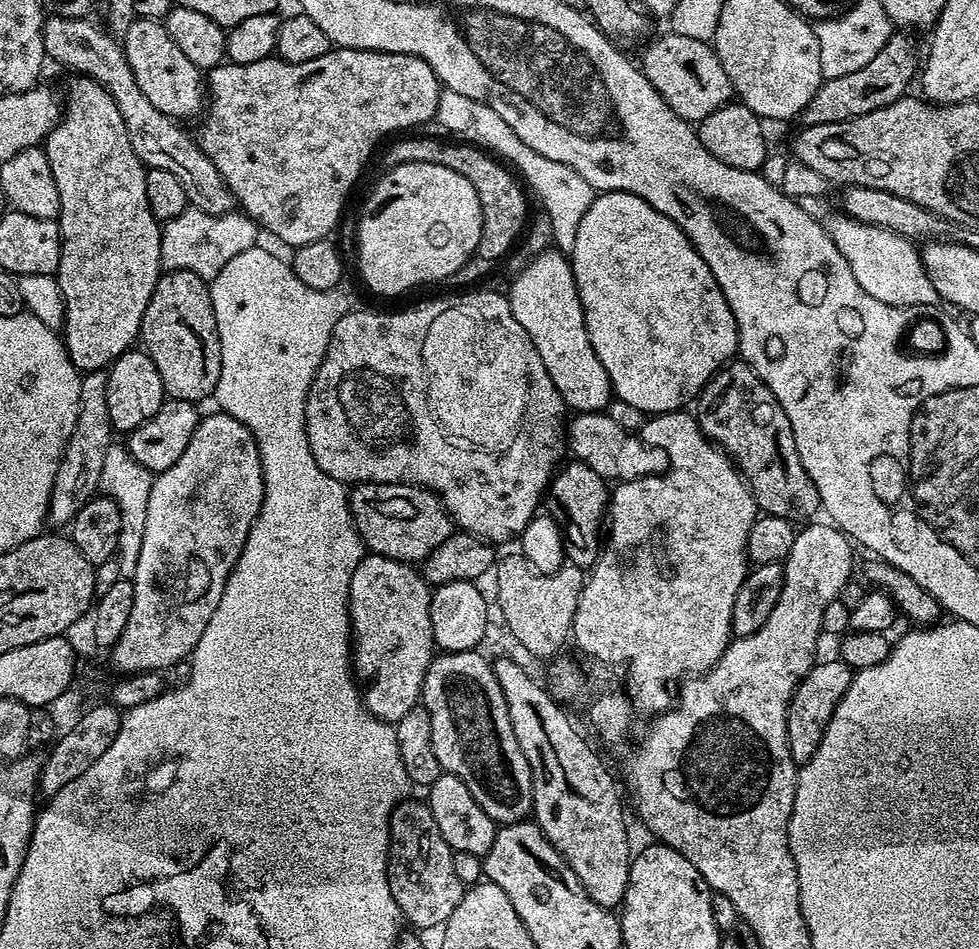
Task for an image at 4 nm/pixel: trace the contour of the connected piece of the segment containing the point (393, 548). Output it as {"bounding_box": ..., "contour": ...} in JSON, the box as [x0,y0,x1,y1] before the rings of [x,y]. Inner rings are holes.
{"bounding_box":[348,484,454,562],"contour":[[[358,484],[351,489],[348,505],[352,511],[352,521],[360,532],[360,539],[369,553],[405,562],[422,562],[454,531],[452,519],[444,504],[429,488],[417,488],[414,484]]]}

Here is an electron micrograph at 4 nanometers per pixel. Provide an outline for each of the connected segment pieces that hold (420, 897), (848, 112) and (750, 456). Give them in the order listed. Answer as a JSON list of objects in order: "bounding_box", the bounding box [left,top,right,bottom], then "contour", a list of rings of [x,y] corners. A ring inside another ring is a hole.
[{"bounding_box":[388,798,466,929],"contour":[[[405,798],[392,809],[390,846],[388,847],[388,881],[390,894],[398,902],[398,910],[405,921],[416,928],[439,929],[454,914],[454,906],[462,902],[466,886],[454,874],[452,848],[442,838],[438,822],[423,799]]]},{"bounding_box":[799,31,918,125],"contour":[[[893,31],[892,37],[882,46],[862,70],[854,70],[854,74],[842,74],[842,78],[830,78],[821,83],[820,89],[810,98],[808,105],[799,113],[805,125],[825,124],[826,122],[842,122],[851,116],[868,114],[870,110],[880,110],[890,102],[900,99],[913,87],[914,73],[918,64],[912,61],[912,40],[907,31]],[[916,68],[916,69],[915,69]],[[912,71],[913,76],[912,76]]]},{"bounding_box":[694,362,821,522],"contour":[[[729,362],[719,368],[700,391],[694,404],[694,415],[705,436],[739,468],[752,497],[756,499],[757,509],[763,515],[786,518],[793,522],[808,522],[815,517],[812,516],[815,512],[821,511],[818,490],[802,466],[802,458],[798,458],[798,446],[794,446],[794,430],[790,430],[790,418],[786,418],[786,410],[778,406],[778,398],[770,394],[766,382],[758,378],[751,366],[743,362]]]}]

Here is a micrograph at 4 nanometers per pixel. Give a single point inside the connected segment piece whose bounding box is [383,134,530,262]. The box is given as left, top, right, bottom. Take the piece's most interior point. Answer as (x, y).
(505, 215)

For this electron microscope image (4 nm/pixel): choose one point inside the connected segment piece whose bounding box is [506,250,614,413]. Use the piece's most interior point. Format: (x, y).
(544, 298)

